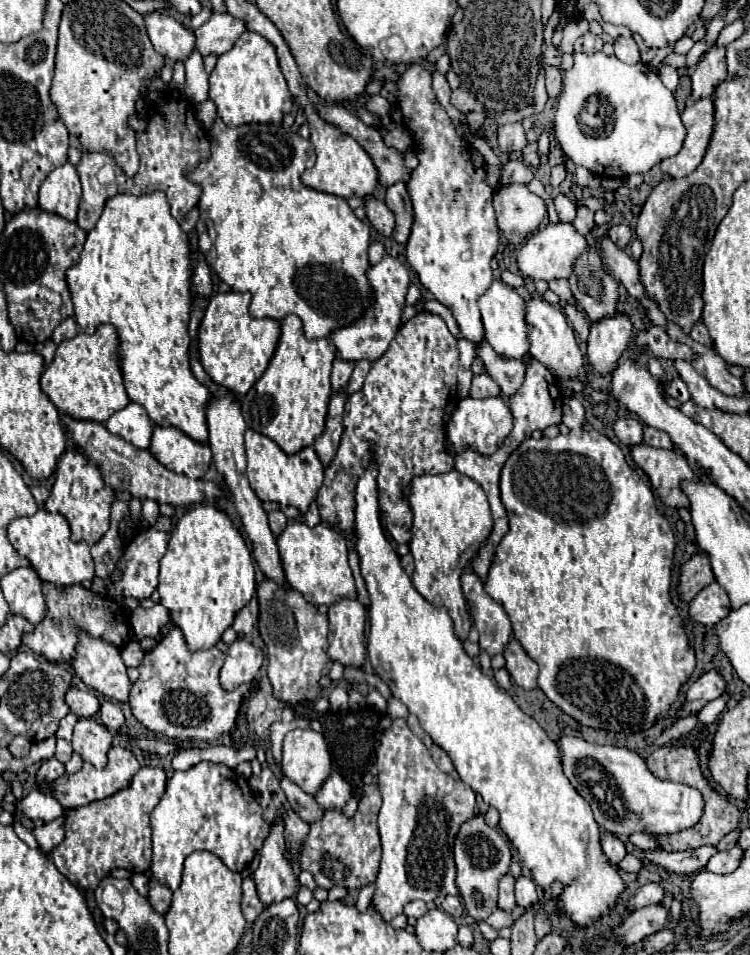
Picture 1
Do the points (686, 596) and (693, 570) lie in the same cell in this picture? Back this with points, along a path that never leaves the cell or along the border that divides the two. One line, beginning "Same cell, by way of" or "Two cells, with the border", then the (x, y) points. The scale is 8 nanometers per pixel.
Same cell, by way of (685, 583)

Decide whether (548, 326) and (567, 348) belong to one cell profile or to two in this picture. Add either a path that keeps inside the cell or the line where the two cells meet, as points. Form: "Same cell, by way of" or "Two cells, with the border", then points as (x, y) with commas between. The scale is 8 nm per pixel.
Same cell, by way of (553, 341)

